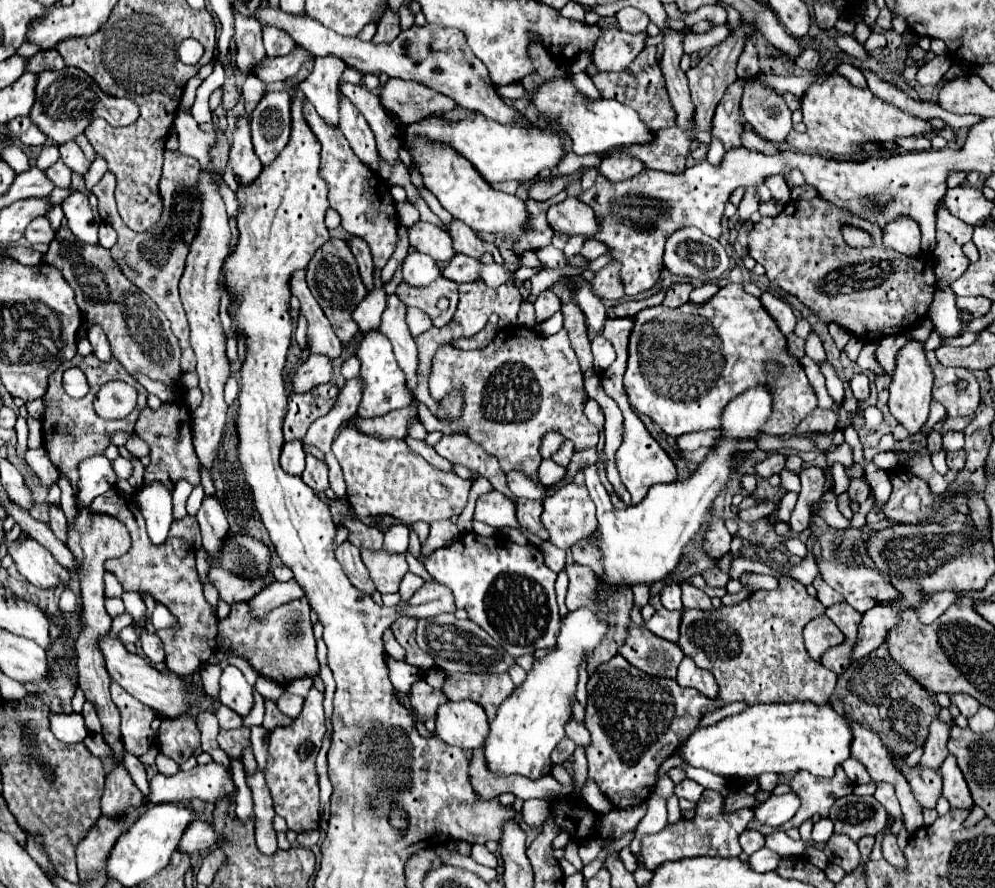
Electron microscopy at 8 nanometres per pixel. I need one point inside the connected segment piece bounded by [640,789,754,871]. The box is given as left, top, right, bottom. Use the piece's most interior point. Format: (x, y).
(711, 833)

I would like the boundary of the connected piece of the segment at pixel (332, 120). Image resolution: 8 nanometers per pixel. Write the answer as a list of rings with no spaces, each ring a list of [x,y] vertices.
[[[318,57],[314,61],[314,71],[298,85],[328,127],[340,127],[336,87],[344,69],[346,65],[338,57]]]

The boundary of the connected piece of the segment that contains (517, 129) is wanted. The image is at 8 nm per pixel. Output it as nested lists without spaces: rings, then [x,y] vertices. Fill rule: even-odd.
[[[474,113],[462,121],[446,121],[446,119],[430,117],[422,123],[408,125],[406,141],[410,143],[410,137],[414,137],[414,135],[426,135],[432,141],[448,143],[450,147],[460,151],[460,155],[464,155],[468,161],[472,161],[472,165],[480,171],[480,175],[488,183],[508,181],[508,179],[516,179],[520,183],[532,181],[542,169],[556,167],[566,153],[564,139],[560,137],[560,131],[552,125],[524,127],[524,125],[518,125],[516,121],[502,125],[498,121],[486,119],[480,113]]]

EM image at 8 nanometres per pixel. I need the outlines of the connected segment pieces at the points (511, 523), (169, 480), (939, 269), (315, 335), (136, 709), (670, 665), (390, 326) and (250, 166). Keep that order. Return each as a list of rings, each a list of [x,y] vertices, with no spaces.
[[[490,491],[486,495],[480,495],[476,501],[476,513],[474,519],[494,527],[494,529],[504,529],[504,527],[512,527],[518,529],[528,541],[535,547],[539,547],[543,541],[529,531],[524,531],[524,527],[520,527],[518,519],[516,519],[516,509],[514,503],[508,501],[502,493]]]
[[[184,399],[162,403],[160,409],[142,409],[136,421],[134,433],[144,437],[150,445],[152,463],[144,471],[144,483],[162,483],[170,491],[174,491],[178,481],[188,481],[192,487],[200,485],[200,463],[196,461],[196,453],[192,453],[192,433],[190,433],[190,409],[184,405]]]
[[[940,205],[936,217],[936,249],[932,251],[938,279],[950,283],[966,271],[968,259],[962,253],[962,243],[972,239],[973,230],[974,226],[950,217],[950,213]]]
[[[300,271],[296,273],[296,277],[292,277],[292,295],[296,295],[300,299],[300,313],[306,317],[308,323],[308,343],[310,343],[310,351],[314,355],[326,355],[330,359],[340,357],[342,353],[342,345],[332,329],[332,325],[328,325],[328,319],[324,317],[320,305],[316,305],[316,299],[312,297],[308,285],[306,285],[306,273]]]
[[[111,682],[110,692],[114,705],[118,707],[118,711],[122,715],[120,739],[122,739],[124,749],[132,755],[146,753],[150,749],[152,737],[154,737],[154,733],[150,729],[150,723],[154,721],[156,711],[150,709],[148,705],[136,701],[118,683]]]
[[[630,621],[628,637],[618,653],[628,659],[636,669],[658,675],[658,677],[676,677],[676,669],[684,657],[682,649],[676,643],[670,643],[662,637],[650,633],[644,625]]]
[[[392,293],[388,297],[386,309],[382,313],[380,327],[376,327],[376,331],[380,331],[382,335],[386,335],[390,339],[390,343],[394,347],[394,353],[396,353],[396,359],[398,359],[400,367],[404,369],[408,389],[414,391],[418,353],[416,353],[414,339],[412,339],[412,335],[408,331],[408,325],[406,325],[406,305],[398,299],[396,293]]]
[[[238,117],[236,129],[232,133],[230,165],[232,165],[234,173],[240,177],[240,183],[254,181],[260,175],[262,163],[254,153],[252,139],[250,139],[250,123],[246,117]]]

